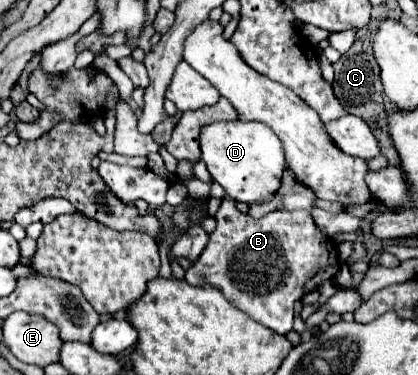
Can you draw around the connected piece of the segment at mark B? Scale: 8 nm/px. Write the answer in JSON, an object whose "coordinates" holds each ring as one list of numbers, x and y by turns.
{"coordinates":[[229,196,221,200,221,208,215,214,217,228,209,238,209,244,201,252,199,260,187,270,185,280,191,286,205,286,211,284,223,292,223,296,241,312,245,312,255,322,271,328,277,334,287,334,293,330,293,306,301,300,307,292,317,290,323,282,329,282,339,272,339,256,337,246,329,236,321,230,317,234,317,226,307,210,293,210,293,212,271,212,259,220,251,218,249,214,241,212,235,206,235,200]]}

